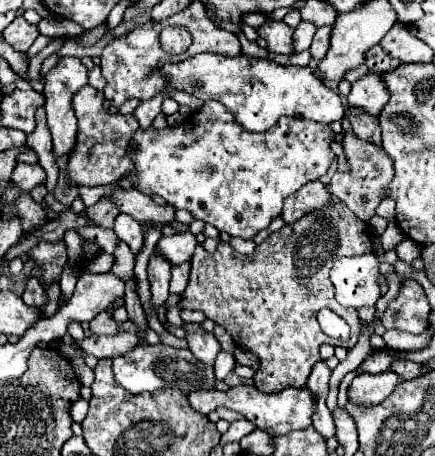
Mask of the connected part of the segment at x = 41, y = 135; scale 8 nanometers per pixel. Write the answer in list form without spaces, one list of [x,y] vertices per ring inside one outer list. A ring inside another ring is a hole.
[[[40,107],[36,111],[36,129],[28,135],[26,145],[38,153],[38,163],[44,167],[44,171],[48,175],[46,187],[48,187],[48,191],[52,191],[56,185],[56,179],[58,179],[58,165],[56,165],[56,159],[52,155],[52,137],[50,137],[50,131],[46,127],[44,107]]]

